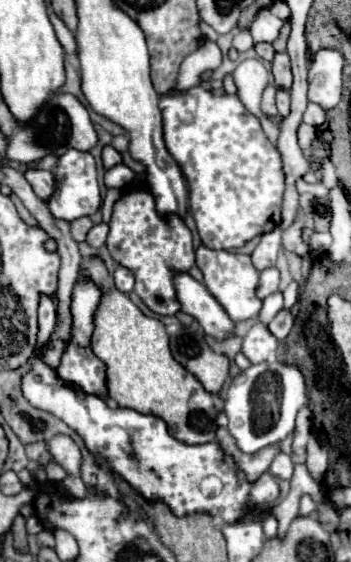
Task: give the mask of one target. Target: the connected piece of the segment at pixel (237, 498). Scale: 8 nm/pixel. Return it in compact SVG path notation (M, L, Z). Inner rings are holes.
M43 295L39 303L39 333L33 353L31 369L21 377L21 391L25 399L43 409L61 421L65 421L71 429L75 429L87 443L89 451L97 457L101 465L107 465L111 471L119 473L133 489L137 489L149 501L163 501L171 507L175 515L185 515L193 511L209 513L217 521L239 521L241 515L253 511L255 505L275 499L279 487L275 485L271 475L263 475L255 485L251 485L245 475L235 467L233 459L221 451L217 443L205 445L187 445L169 435L163 419L155 415L143 415L133 409L109 407L109 403L99 395L87 395L77 385L63 381L55 369L51 369L39 351L47 345L49 335L55 325L55 305L51 297ZM205 477L217 477L219 490L203 491L201 483Z

